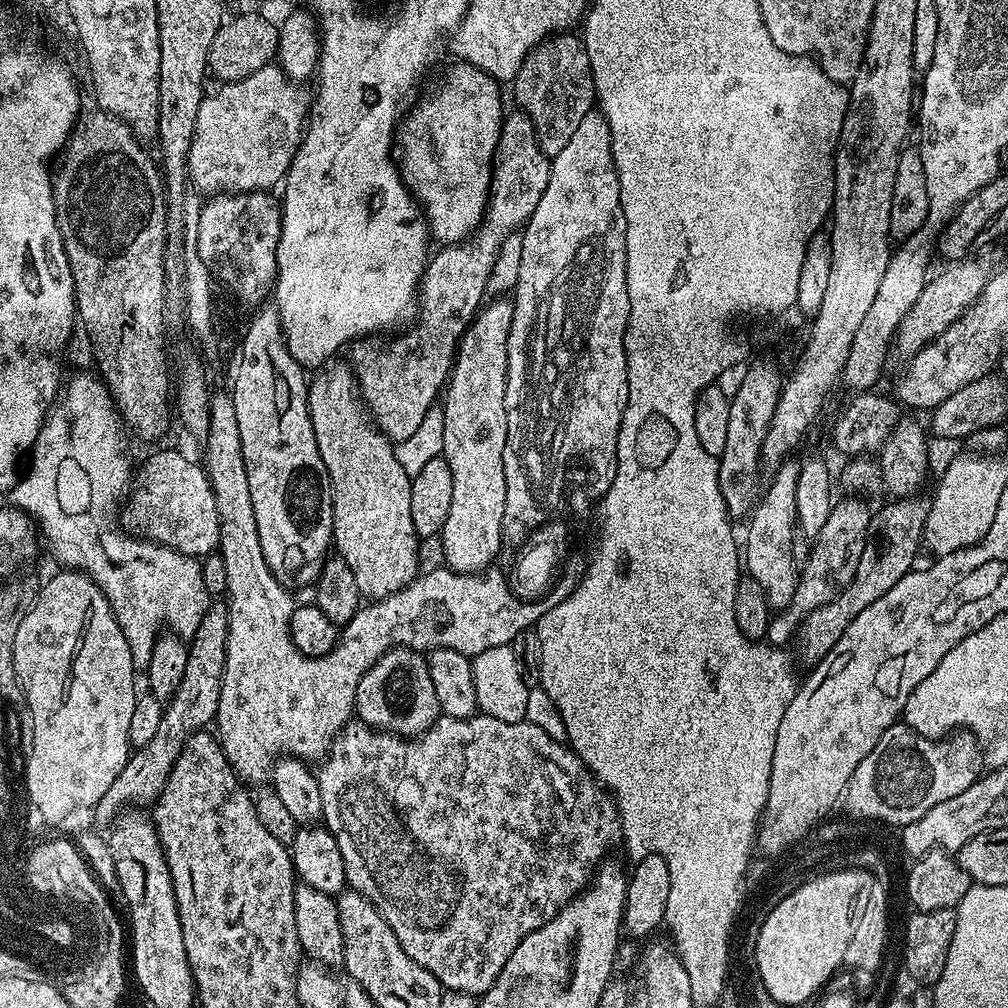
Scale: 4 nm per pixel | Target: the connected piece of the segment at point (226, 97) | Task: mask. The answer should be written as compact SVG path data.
M270 63L258 70L249 77L242 78L240 81L232 83L221 83L220 89L216 93L205 95L202 106L198 110L198 118L196 119L196 129L194 130L194 138L192 145L188 151L188 174L190 184L193 189L196 188L200 192L208 192L207 194L216 194L223 190L225 193L232 194L237 192L259 192L261 190L272 190L272 187L279 185L284 177L288 175L288 167L291 166L296 151L300 148L300 142L304 138L304 129L306 121L310 115L310 96L303 92L303 87L297 86L293 81L289 80L283 70L275 63Z

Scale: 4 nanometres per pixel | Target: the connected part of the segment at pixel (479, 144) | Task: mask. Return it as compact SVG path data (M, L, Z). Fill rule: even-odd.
M457 63L429 96L411 105L398 128L400 178L417 201L428 200L436 208L434 236L440 242L459 242L480 227L492 190L500 125L506 115L500 101L501 85L483 70Z

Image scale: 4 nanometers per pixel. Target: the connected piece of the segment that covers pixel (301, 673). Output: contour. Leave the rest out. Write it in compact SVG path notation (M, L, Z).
M213 395L209 399L208 405L210 406L210 426L206 433L206 439L203 441L205 444L202 467L208 473L208 480L212 484L212 493L216 495L216 509L220 515L220 546L218 555L226 562L226 582L228 583L226 600L229 600L226 604L228 609L226 662L224 663L224 677L220 679L220 697L218 698L218 710L216 711L214 728L218 733L220 746L228 758L228 763L232 765L241 781L267 781L272 775L272 766L277 758L295 758L305 762L313 762L312 760L316 760L315 762L323 761L324 757L328 755L328 751L332 749L332 744L336 741L336 735L344 729L345 724L353 719L358 682L362 682L362 678L371 670L374 662L378 662L378 658L385 656L390 649L413 648L415 652L427 654L439 648L449 648L450 650L458 650L458 654L471 658L482 654L486 650L490 650L494 646L511 644L519 636L525 635L535 625L536 621L540 619L542 615L541 609L536 609L537 605L535 603L525 602L517 597L512 592L509 577L504 572L503 574L500 573L499 567L493 566L483 574L461 574L453 572L447 566L439 566L440 568L432 568L429 572L427 570L421 571L416 579L409 582L406 587L397 592L391 592L384 600L378 600L361 607L360 611L356 613L356 617L348 624L343 625L336 645L324 656L303 656L294 646L292 631L290 630L290 622L294 611L294 603L292 604L293 593L278 582L278 578L272 573L270 566L266 566L266 558L262 554L262 542L258 538L258 522L254 518L254 502L250 502L250 478L246 478L246 462L242 458L242 438L238 434L238 414L234 414L234 402L231 395Z

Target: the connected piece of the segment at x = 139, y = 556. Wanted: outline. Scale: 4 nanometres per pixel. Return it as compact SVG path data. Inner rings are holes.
M36 476L36 480L17 479L15 488L10 492L11 503L38 521L43 539L45 536L52 543L53 554L64 563L61 565L84 572L100 587L102 594L108 599L108 605L112 607L113 614L116 615L122 634L126 634L132 662L137 669L147 669L163 624L169 624L172 627L169 629L181 638L190 638L196 633L202 618L209 610L207 603L200 604L200 596L206 593L206 582L202 578L202 564L197 557L183 556L172 548L124 532L118 536L96 536L96 532L92 532L92 536L88 536L88 516L56 516L56 500L52 500L52 496L44 496L40 480L44 480L44 476Z

